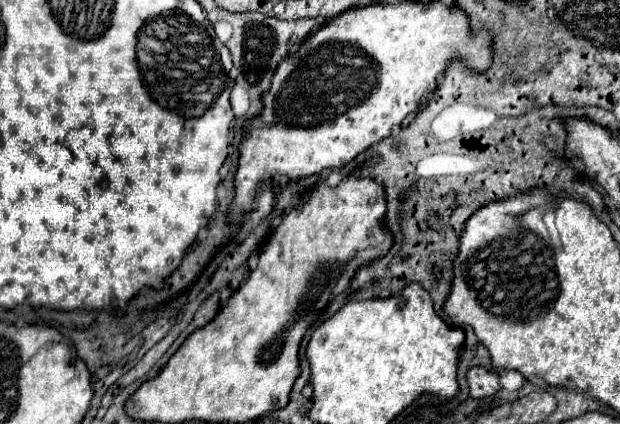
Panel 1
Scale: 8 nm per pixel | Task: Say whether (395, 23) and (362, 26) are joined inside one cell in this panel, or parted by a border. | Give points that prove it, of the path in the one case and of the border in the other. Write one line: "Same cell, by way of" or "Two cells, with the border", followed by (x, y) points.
Same cell, by way of (378, 26)

